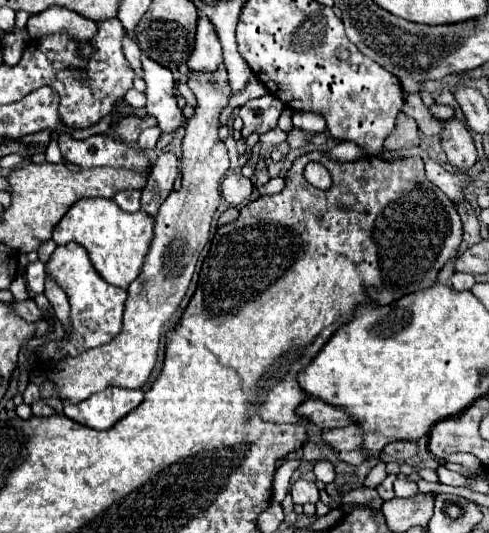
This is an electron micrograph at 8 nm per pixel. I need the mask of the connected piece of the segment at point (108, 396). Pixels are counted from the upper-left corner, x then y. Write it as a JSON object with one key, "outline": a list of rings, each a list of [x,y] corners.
{"outline":[[[106,387],[104,391],[90,395],[80,403],[64,401],[64,415],[92,429],[110,429],[118,419],[128,415],[142,401],[144,401],[142,389]]]}

